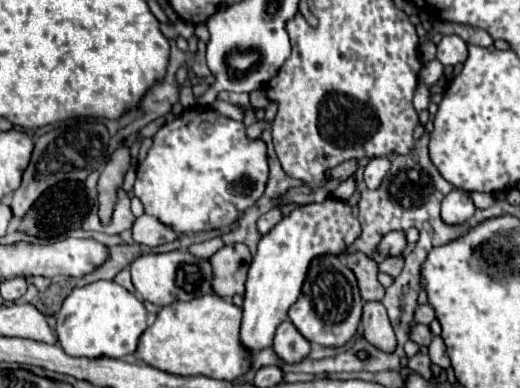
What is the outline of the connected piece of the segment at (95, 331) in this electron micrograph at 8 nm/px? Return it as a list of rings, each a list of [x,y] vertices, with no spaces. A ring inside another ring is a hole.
[[[99,280],[81,288],[75,288],[65,300],[57,316],[55,334],[61,348],[69,356],[85,358],[123,358],[137,350],[139,338],[147,328],[147,310],[129,290],[109,280]]]

